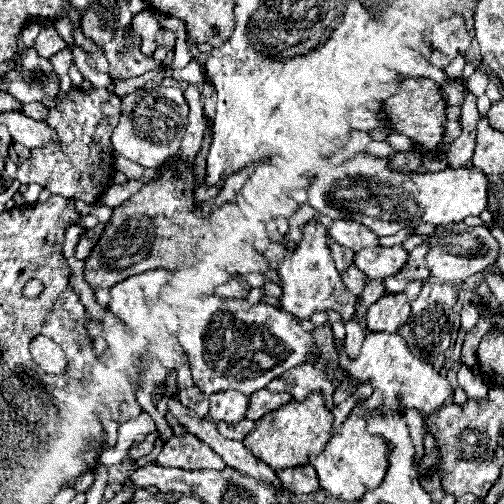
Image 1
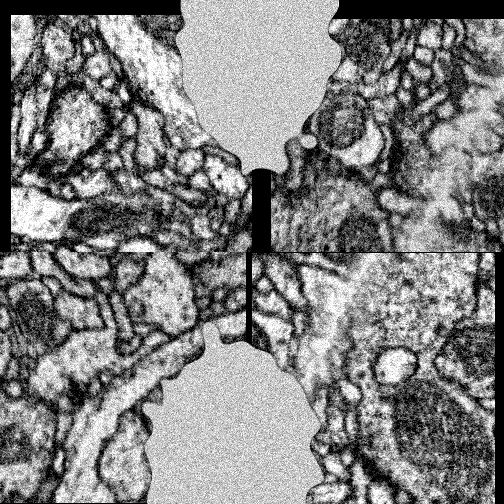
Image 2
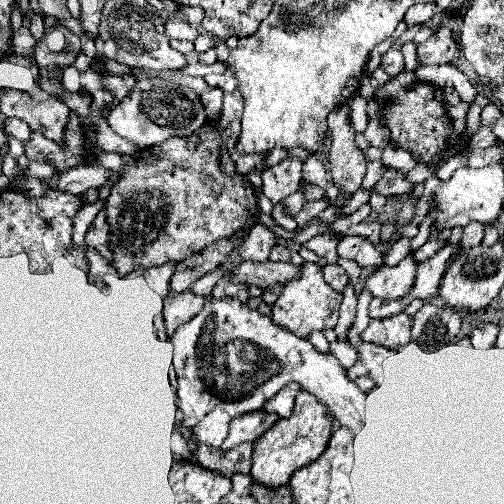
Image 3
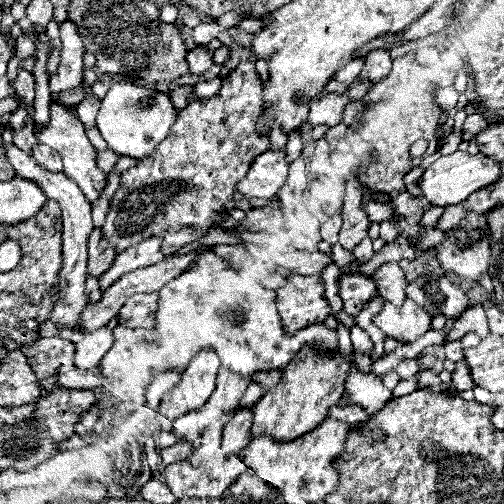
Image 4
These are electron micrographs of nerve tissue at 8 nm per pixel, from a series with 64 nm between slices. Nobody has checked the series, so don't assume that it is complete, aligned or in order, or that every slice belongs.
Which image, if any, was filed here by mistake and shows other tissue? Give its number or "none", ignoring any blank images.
none

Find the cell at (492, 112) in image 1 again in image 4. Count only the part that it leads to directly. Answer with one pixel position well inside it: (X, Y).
(501, 141)

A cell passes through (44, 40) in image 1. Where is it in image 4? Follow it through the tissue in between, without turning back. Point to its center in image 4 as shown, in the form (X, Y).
(40, 12)

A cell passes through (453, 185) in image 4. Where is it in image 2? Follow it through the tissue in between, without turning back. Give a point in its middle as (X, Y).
(25, 212)

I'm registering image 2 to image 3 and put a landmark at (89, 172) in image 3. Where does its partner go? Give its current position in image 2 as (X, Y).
(402, 195)

